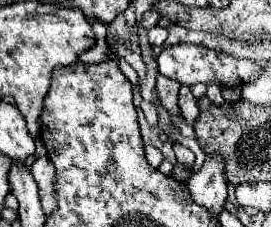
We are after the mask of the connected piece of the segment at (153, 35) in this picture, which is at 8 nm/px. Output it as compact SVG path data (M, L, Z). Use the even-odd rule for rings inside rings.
M152 27L152 29L148 29L148 41L150 41L150 45L162 47L166 43L166 37L168 37L168 31L164 27Z

